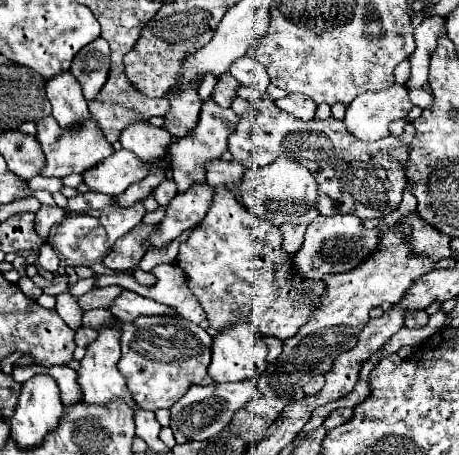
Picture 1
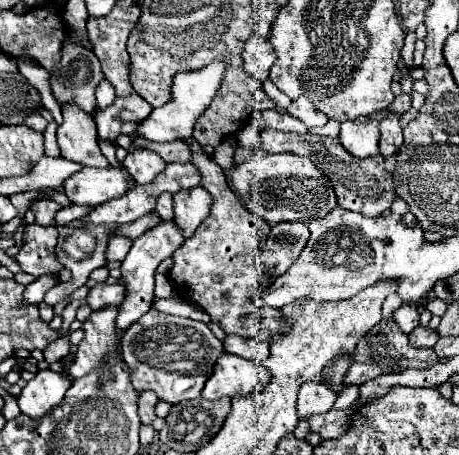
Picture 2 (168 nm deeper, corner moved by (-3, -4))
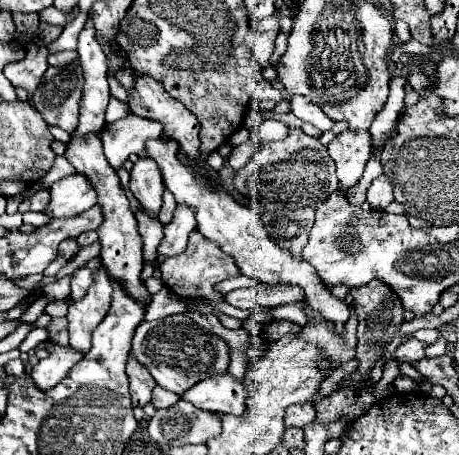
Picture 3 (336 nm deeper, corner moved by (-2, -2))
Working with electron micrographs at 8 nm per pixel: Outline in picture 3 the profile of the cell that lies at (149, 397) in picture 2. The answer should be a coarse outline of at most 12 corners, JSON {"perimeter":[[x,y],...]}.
{"perimeter":[[133,356],[127,358],[131,400],[145,406],[155,386],[153,376]]}

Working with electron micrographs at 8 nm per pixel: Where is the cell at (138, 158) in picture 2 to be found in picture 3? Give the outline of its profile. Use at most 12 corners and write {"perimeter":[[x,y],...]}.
{"perimeter":[[151,158],[131,170],[129,192],[151,218],[161,210],[161,172]]}

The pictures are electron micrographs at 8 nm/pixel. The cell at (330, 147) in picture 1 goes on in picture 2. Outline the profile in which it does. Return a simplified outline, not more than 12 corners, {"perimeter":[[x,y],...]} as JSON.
{"perimeter":[[262,130],[252,156],[310,158],[338,206],[380,216],[396,200],[382,154],[356,158],[334,136]]}

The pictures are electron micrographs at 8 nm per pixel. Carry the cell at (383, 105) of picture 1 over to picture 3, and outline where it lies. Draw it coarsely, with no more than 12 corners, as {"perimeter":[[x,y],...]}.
{"perimeter":[[345,130],[329,142],[339,192],[359,182],[371,158],[369,132]]}

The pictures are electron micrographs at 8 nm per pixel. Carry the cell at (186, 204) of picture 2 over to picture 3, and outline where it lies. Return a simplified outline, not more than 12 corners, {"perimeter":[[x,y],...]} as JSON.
{"perimeter":[[177,206],[163,226],[157,252],[165,258],[181,254],[191,230],[193,210]]}

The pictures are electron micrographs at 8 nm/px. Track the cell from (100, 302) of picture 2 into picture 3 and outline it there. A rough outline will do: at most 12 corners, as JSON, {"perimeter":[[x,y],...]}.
{"perimeter":[[79,268],[71,276],[73,300],[85,296],[93,282],[89,268]]}

